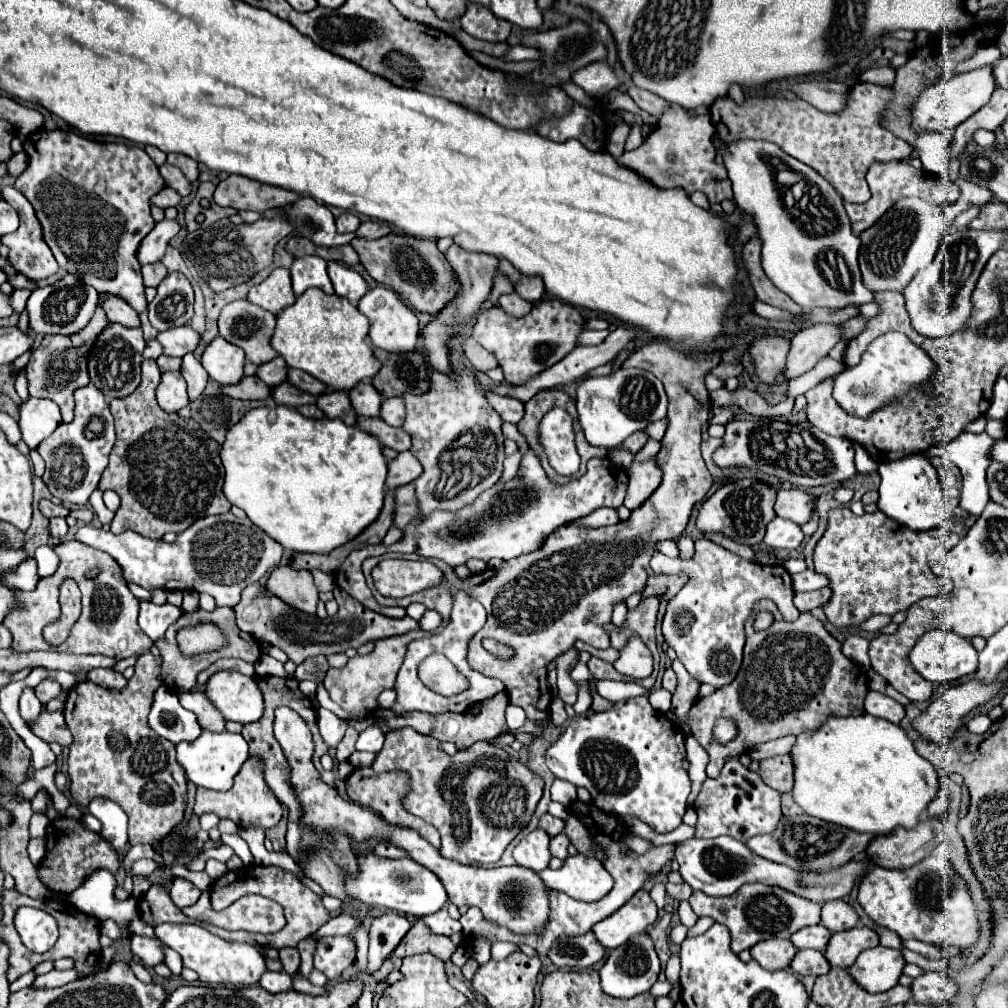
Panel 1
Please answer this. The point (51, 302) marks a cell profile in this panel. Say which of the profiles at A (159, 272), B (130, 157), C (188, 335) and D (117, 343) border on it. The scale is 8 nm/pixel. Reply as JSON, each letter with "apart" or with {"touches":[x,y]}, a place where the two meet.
{"A":"apart","B":{"touches":[84,282]},"C":"apart","D":"apart"}

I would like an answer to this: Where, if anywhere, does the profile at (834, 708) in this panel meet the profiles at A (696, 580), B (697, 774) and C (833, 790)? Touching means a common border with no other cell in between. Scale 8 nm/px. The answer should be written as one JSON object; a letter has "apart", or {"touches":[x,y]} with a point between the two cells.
{"A":{"touches":[743,655]},"B":{"touches":[705,750]},"C":{"touches":[825,721]}}

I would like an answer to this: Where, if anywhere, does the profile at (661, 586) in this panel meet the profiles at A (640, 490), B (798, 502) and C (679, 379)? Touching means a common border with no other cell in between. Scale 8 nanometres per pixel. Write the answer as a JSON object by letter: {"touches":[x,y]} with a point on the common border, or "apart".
{"A":"apart","B":"apart","C":{"touches":[645,583]}}

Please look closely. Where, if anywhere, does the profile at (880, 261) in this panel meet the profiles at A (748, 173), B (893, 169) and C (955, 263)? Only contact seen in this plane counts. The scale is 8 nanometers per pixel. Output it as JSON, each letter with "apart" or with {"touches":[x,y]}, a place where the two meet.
{"A":{"touches":[859,267]},"B":{"touches":[918,197]},"C":{"touches":[908,284]}}

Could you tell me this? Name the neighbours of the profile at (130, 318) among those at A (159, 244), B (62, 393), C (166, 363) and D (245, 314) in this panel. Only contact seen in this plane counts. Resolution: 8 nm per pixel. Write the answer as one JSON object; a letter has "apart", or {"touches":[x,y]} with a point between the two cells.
{"A":"apart","B":{"touches":[103,310]},"C":"apart","D":"apart"}

